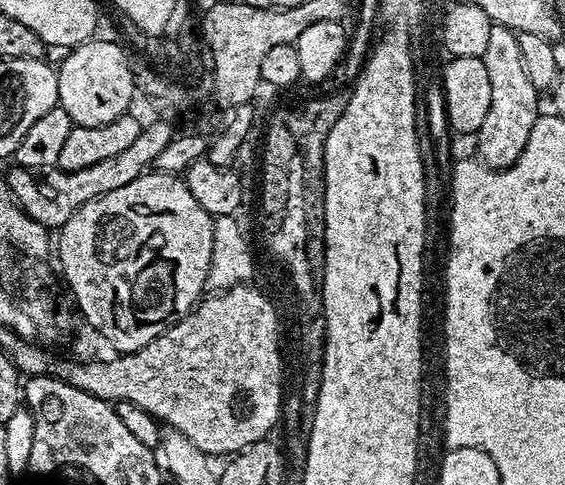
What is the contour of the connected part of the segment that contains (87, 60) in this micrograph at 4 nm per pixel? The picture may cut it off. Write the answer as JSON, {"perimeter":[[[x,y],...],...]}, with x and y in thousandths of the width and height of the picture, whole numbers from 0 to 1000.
{"perimeter":[[[165,80],[154,82],[147,91],[136,91],[124,101],[115,120],[101,136],[101,186],[104,188],[103,221],[122,235],[127,258],[142,264],[158,260],[186,260],[207,243],[227,237],[232,204],[242,198],[237,173],[234,126],[225,126],[225,115],[218,109],[216,89],[211,87],[175,87]]]}

